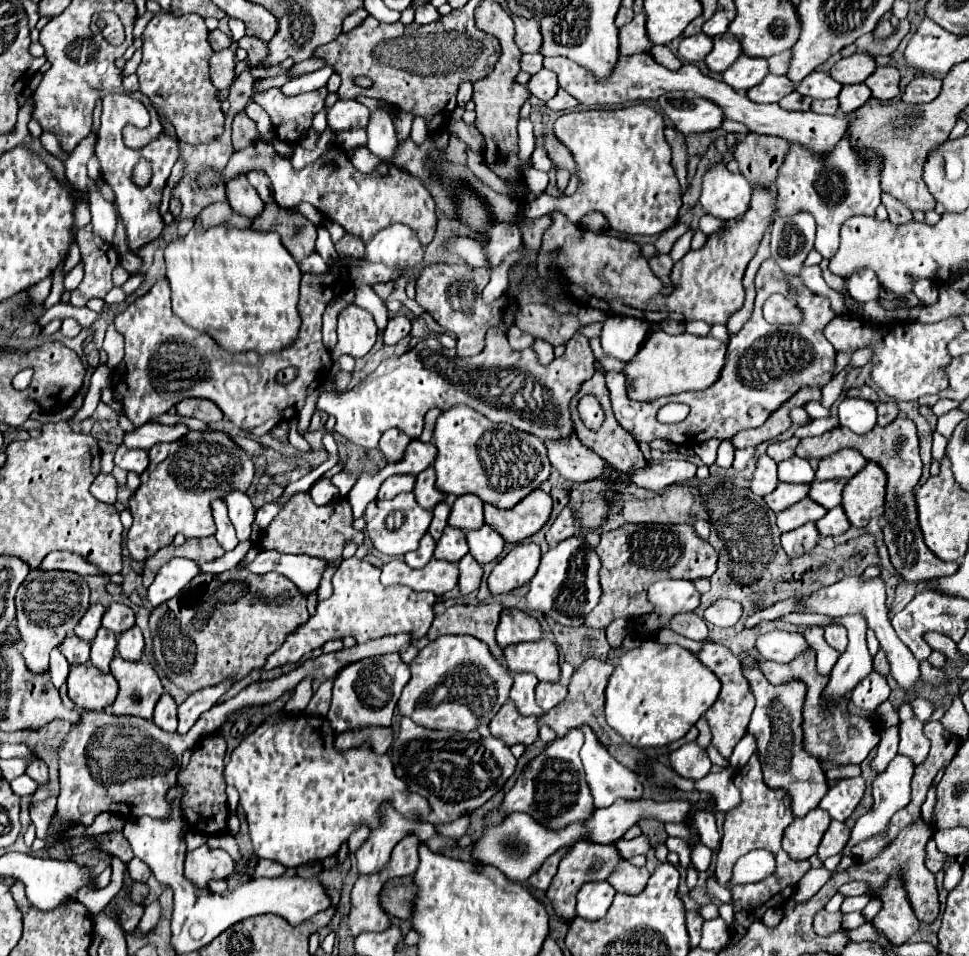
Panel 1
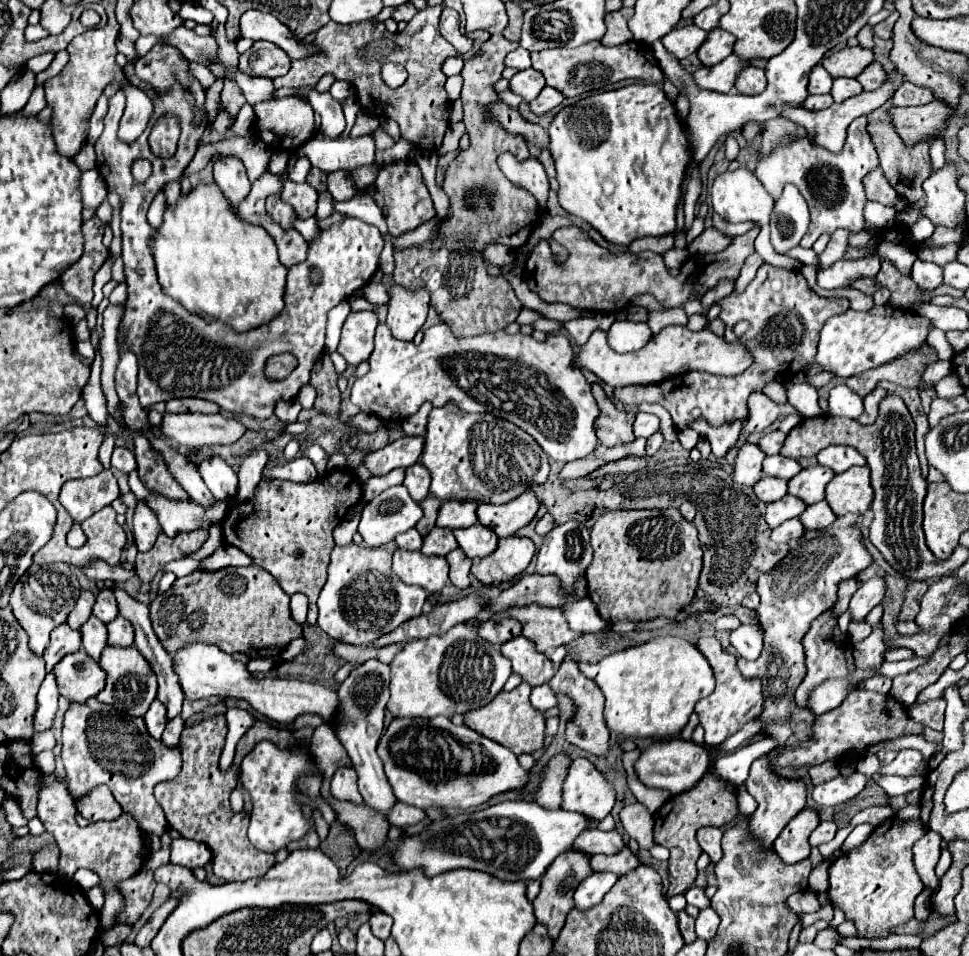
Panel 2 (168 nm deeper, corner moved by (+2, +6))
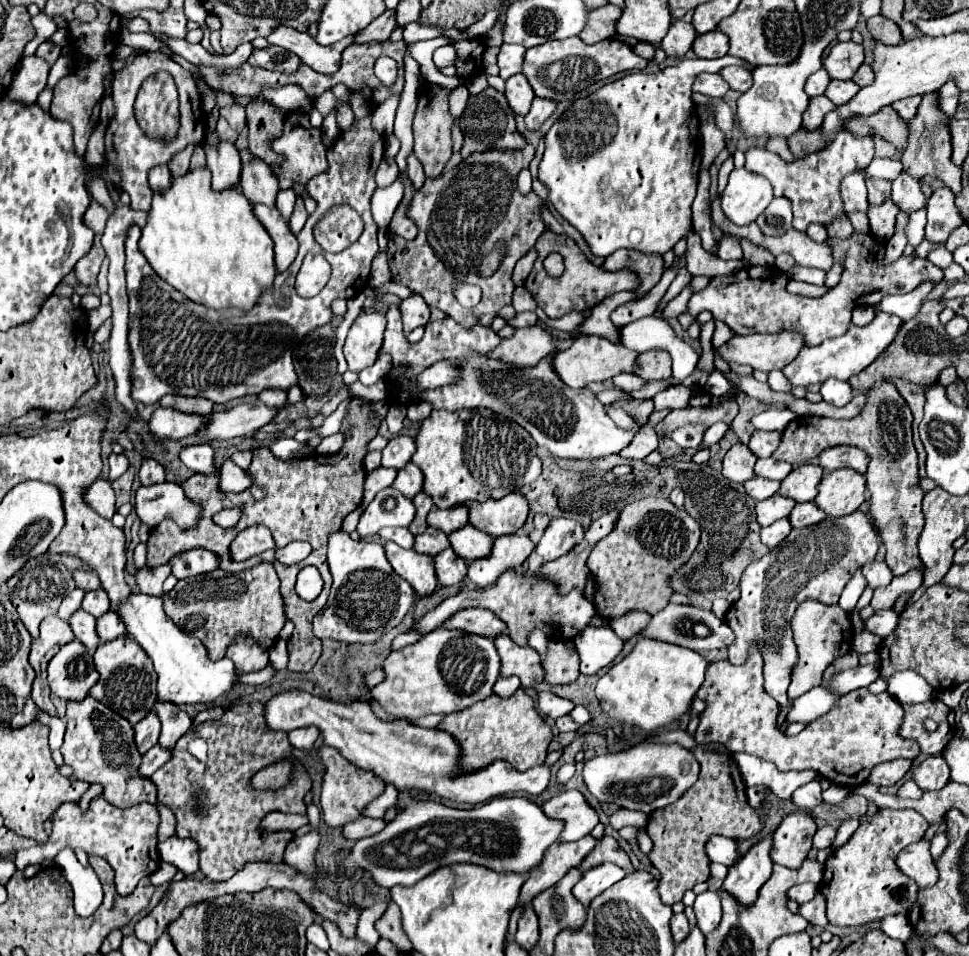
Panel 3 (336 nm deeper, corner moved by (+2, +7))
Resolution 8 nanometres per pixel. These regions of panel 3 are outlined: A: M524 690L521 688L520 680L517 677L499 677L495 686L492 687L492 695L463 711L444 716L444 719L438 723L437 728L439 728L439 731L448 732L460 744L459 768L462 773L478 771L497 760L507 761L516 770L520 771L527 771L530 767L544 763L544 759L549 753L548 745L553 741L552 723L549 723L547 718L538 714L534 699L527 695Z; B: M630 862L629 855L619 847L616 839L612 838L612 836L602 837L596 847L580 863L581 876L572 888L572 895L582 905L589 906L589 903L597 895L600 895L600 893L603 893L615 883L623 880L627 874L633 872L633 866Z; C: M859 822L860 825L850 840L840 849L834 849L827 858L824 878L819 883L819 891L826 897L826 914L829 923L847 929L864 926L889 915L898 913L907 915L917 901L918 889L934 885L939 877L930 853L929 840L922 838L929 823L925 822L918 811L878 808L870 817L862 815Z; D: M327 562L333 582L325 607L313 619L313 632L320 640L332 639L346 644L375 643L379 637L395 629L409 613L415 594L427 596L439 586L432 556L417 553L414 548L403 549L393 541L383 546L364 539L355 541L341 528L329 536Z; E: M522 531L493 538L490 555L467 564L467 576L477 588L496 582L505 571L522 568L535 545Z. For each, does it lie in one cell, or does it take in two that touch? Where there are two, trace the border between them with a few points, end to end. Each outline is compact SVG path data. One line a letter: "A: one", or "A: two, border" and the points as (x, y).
A: two, border (520, 688), (506, 697), (493, 694)
B: two, border (581, 872), (602, 862), (609, 861), (619, 865), (627, 873)
C: two, border (922, 838), (908, 844), (895, 857), (894, 862), (895, 866), (911, 878), (918, 888)
D: two, border (383, 546), (385, 558), (391, 568), (411, 586), (415, 593)
E: one

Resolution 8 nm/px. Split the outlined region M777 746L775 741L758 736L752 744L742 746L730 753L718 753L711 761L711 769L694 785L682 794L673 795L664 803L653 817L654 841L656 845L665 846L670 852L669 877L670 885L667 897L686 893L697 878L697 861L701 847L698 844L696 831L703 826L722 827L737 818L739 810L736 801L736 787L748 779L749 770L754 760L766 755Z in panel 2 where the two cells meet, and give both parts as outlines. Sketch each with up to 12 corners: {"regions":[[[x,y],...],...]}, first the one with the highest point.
{"regions":[[[758,736],[752,744],[718,753],[711,773],[738,787],[754,760],[777,746]],[[706,771],[653,817],[667,897],[697,878],[696,831],[737,818],[736,787]]]}

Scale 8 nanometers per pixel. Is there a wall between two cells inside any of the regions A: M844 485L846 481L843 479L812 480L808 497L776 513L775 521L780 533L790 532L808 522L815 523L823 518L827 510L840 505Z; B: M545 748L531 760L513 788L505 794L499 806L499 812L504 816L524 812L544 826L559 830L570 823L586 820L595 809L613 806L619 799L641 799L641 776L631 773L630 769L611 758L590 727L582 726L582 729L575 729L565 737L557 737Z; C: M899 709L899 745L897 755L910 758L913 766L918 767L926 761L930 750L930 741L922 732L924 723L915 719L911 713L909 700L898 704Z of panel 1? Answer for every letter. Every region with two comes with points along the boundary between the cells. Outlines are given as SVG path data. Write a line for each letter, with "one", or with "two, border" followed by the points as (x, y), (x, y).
A: two, border (806, 497), (809, 497), (826, 510)
B: two, border (581, 729), (584, 740), (578, 754), (590, 800), (595, 808)
C: one

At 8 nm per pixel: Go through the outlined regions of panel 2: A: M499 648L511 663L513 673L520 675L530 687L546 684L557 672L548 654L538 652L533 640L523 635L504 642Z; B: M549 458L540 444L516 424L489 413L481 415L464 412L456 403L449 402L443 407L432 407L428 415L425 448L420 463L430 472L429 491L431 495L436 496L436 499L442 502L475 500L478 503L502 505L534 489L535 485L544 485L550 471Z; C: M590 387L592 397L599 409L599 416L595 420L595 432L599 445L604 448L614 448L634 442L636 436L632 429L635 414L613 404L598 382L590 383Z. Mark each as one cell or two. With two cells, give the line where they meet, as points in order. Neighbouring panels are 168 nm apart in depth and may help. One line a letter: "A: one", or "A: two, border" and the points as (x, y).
A: one
B: one
C: one

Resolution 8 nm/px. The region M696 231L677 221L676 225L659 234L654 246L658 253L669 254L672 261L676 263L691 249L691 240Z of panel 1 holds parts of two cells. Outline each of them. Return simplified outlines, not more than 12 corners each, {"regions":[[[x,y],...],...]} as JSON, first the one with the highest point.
{"regions":[[[676,225],[659,234],[654,246],[658,253],[670,255],[674,243],[689,226]],[[692,227],[674,243],[670,258],[681,260],[691,249],[691,240],[697,230]]]}

